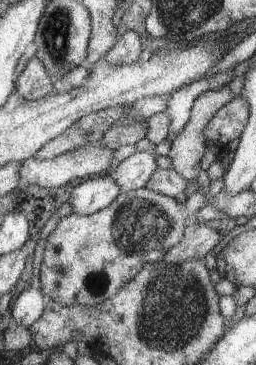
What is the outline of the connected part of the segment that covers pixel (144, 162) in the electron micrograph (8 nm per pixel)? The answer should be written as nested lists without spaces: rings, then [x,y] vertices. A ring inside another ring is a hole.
[[[136,151],[116,166],[113,179],[121,192],[133,191],[144,187],[157,168],[152,152]]]

